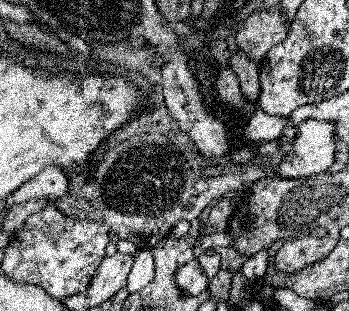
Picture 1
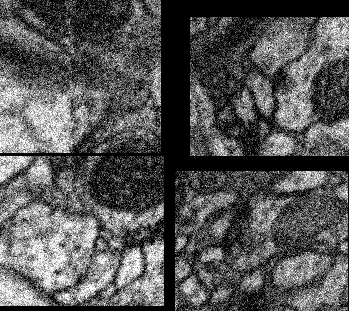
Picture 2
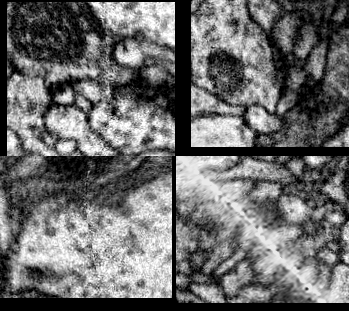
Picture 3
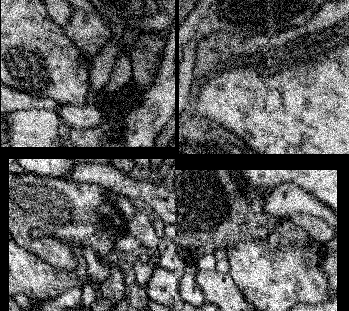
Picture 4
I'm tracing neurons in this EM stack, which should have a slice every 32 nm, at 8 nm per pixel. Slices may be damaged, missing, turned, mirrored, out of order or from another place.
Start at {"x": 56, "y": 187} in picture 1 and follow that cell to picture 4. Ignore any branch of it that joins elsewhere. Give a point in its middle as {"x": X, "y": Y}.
{"x": 286, "y": 200}

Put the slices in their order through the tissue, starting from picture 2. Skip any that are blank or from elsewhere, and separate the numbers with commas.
2, 1, 4, 3

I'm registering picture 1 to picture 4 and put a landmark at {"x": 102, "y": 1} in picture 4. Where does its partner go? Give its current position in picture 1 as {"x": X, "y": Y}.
{"x": 245, "y": 5}

